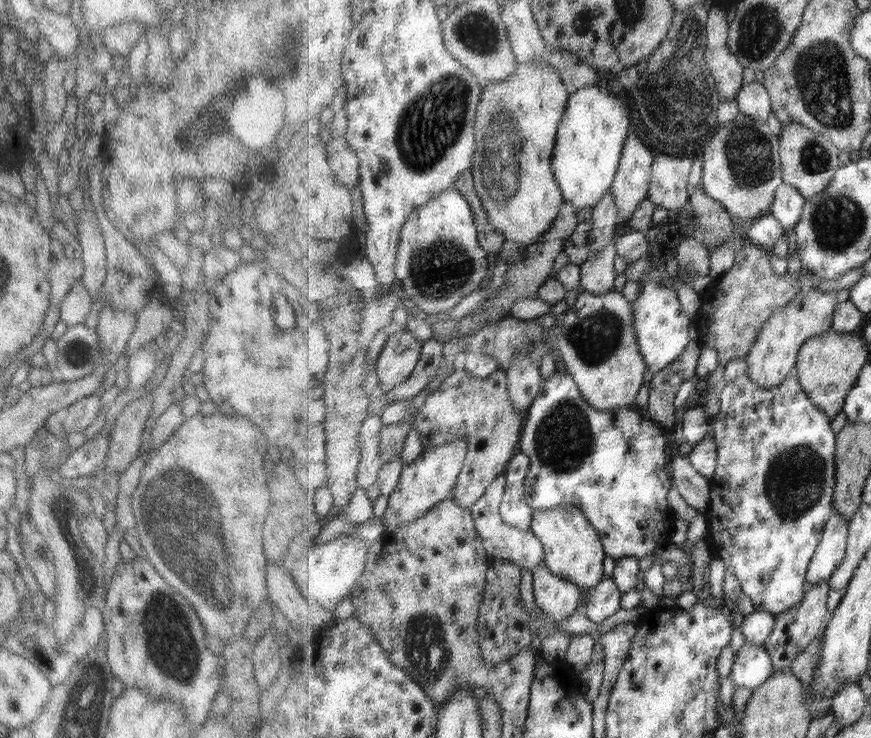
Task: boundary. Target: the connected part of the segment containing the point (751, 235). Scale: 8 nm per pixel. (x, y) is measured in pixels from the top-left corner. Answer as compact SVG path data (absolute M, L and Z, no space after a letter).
M769 214L753 221L753 223L735 222L731 234L732 237L745 236L748 239L748 244L763 247L770 251L779 242L779 238L786 235L786 231L779 220Z

